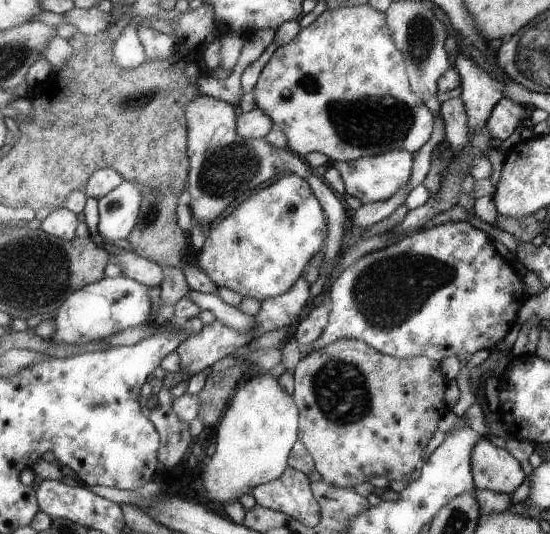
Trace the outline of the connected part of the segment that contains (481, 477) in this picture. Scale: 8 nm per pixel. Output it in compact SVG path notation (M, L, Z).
M480 438L472 451L473 482L478 490L512 494L526 477L520 462L488 438Z

